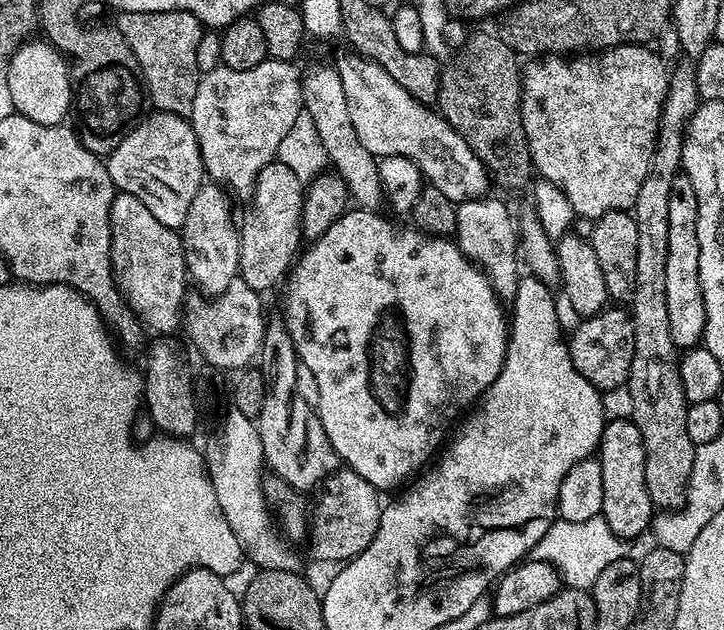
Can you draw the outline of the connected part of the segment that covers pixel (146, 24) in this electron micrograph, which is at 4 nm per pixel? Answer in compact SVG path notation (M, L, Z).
M121 12L114 20L117 30L126 38L126 46L140 63L147 99L157 112L187 117L194 106L194 94L198 94L201 71L198 68L197 49L199 39L206 35L198 18L189 12Z

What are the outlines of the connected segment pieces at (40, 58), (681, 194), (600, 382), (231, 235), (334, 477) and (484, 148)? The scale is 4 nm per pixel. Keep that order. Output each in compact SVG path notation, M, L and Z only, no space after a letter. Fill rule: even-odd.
M36 39L21 44L7 61L13 106L19 115L39 124L63 124L72 108L70 64L47 39Z
M683 174L674 178L674 186L670 190L670 255L666 257L666 310L670 310L670 338L676 343L677 349L697 347L704 338L704 299L698 278L698 198L694 194L694 186L690 186L690 178Z
M609 306L596 316L581 319L579 321L580 325L572 332L572 340L570 336L567 341L568 353L574 362L574 370L578 370L578 374L582 374L582 378L586 378L586 382L590 382L601 390L607 390L607 388L623 389L627 385L628 375L630 374L630 362L634 358L634 326L632 325L632 317L625 309L623 312L620 308L623 307Z
M204 182L194 196L182 227L184 261L191 283L195 287L197 284L201 288L197 289L208 298L221 296L230 286L230 282L238 279L240 230L237 217L236 220L232 217L232 203L233 197L221 185Z
M344 466L323 481L324 493L316 500L316 509L310 512L310 531L306 541L312 552L320 560L340 560L347 562L356 556L374 538L378 530L382 511L381 493L366 478L362 478L351 468Z
M473 31L466 50L457 56L460 57L440 73L435 107L444 121L470 146L470 150L478 154L495 183L497 180L504 188L527 189L533 183L534 169L530 142L526 142L520 113L521 61L514 49L506 46L495 31Z

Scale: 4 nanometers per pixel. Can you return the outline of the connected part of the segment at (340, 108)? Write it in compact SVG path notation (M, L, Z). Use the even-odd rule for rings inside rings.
M318 64L305 69L301 77L303 86L303 109L314 122L318 130L319 140L323 144L335 173L343 178L348 188L351 199L365 211L375 211L383 205L384 191L381 188L381 176L378 174L377 157L366 150L366 146L358 139L354 124L350 119L350 110L343 93L341 76L338 75L333 65L324 66Z

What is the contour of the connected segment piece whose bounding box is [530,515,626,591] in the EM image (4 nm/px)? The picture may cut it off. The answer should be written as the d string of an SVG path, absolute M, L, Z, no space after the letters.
M603 515L590 518L586 522L566 522L557 518L542 534L542 542L538 542L531 550L530 556L534 560L550 562L559 572L561 581L570 588L589 591L596 584L599 574L610 562L625 559L625 541L606 526Z

